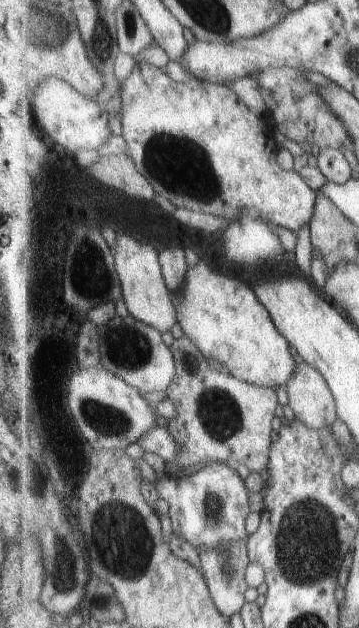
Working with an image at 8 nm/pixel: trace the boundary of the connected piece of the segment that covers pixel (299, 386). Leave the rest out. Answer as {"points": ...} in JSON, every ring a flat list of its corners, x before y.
{"points":[[303,358,287,387,295,415,309,427,325,429,339,421,338,401,323,372]]}

